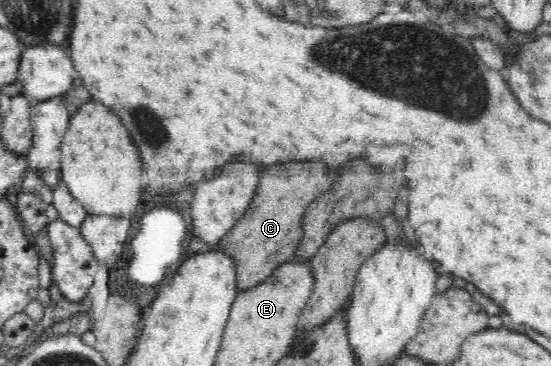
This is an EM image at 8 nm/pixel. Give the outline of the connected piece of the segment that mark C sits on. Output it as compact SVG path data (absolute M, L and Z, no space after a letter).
M284 162L266 166L258 190L244 216L214 247L234 259L239 294L265 281L274 269L294 259L298 242L302 240L302 218L308 205L330 188L334 176L328 174L324 162Z

